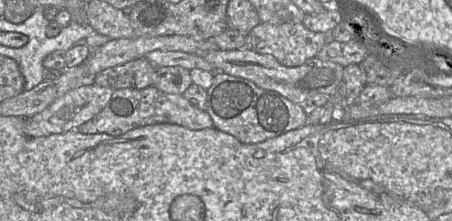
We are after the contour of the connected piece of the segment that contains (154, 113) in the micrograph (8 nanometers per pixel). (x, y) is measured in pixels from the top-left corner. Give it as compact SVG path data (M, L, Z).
M151 85L143 89L113 90L111 99L103 110L76 129L82 134L107 133L119 136L134 128L157 123L177 124L191 130L214 127L213 120L206 110L194 107L183 95L168 94Z

